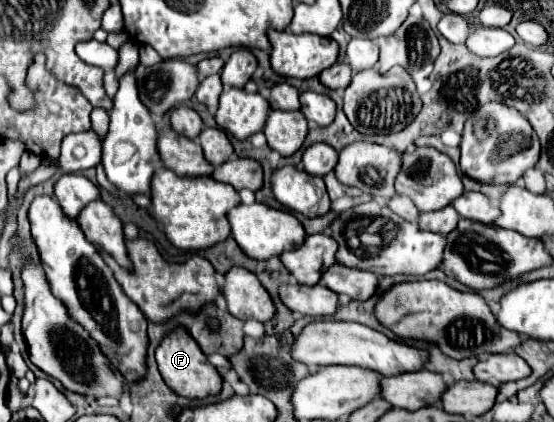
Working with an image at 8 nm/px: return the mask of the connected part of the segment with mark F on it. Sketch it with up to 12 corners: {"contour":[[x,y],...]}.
{"contour":[[185,327],[155,349],[163,381],[189,399],[221,391],[219,373]]}

